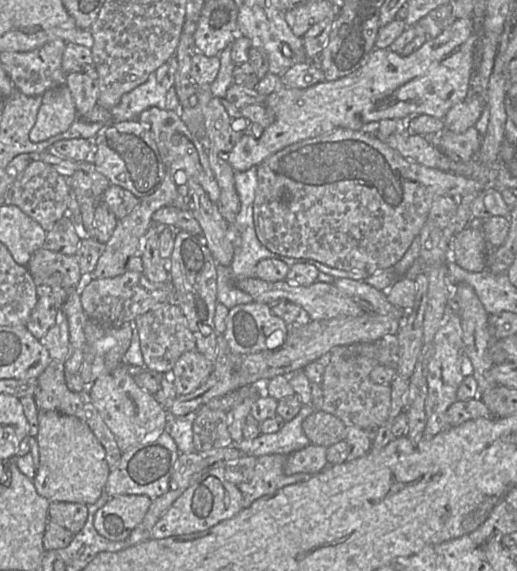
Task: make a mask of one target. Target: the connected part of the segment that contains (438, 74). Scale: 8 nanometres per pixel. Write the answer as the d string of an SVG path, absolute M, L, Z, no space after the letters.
M461 18L437 37L427 40L420 49L408 56L388 48L375 48L361 68L334 81L322 81L304 89L288 88L283 85L280 76L267 72L258 81L256 90L267 96L265 106L274 111L274 122L264 129L259 138L243 135L231 152L221 152L220 157L229 162L234 172L244 172L253 166L258 166L268 157L291 144L329 134L337 128L361 130L363 125L373 121L408 120L420 114L443 119L450 108L462 102L468 95L478 39L479 35L474 29L472 18Z

